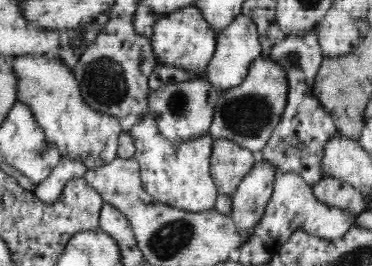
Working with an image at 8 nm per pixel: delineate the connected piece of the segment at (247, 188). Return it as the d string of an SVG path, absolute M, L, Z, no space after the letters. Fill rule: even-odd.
M257 160L250 173L238 185L236 193L231 195L233 208L230 216L242 242L252 235L252 229L264 215L273 192L275 175L273 165Z

